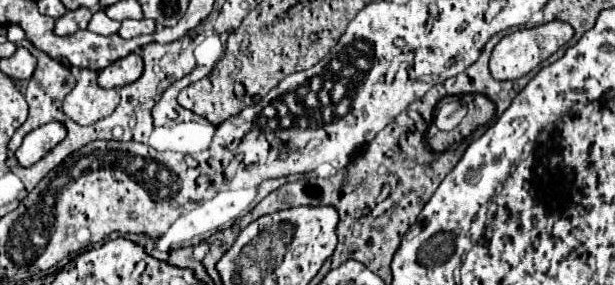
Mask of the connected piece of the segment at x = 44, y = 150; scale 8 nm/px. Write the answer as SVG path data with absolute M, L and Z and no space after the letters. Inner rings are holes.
M48 122L32 132L28 132L16 150L20 166L32 166L42 160L60 140L66 138L66 128L60 122Z

